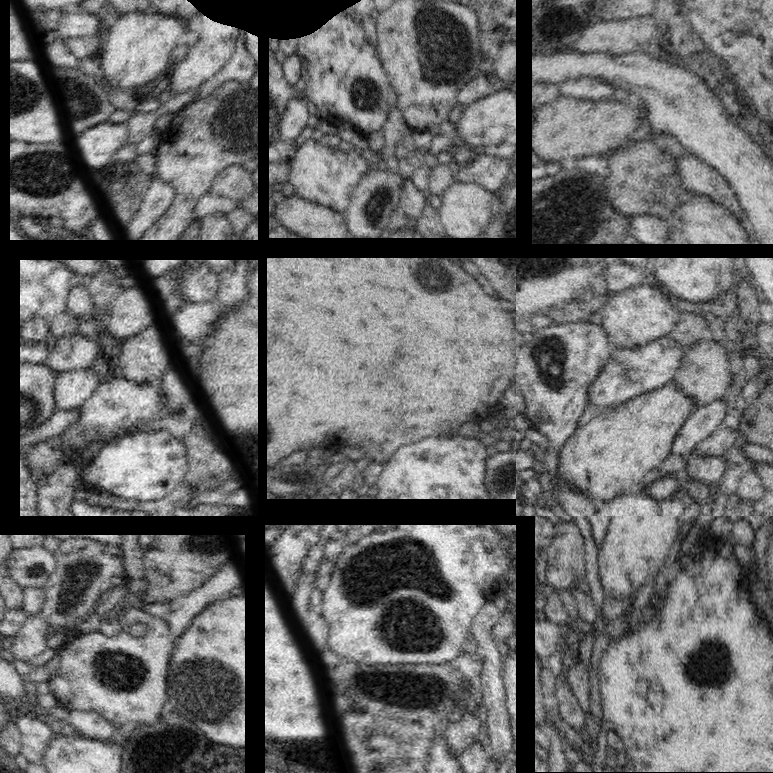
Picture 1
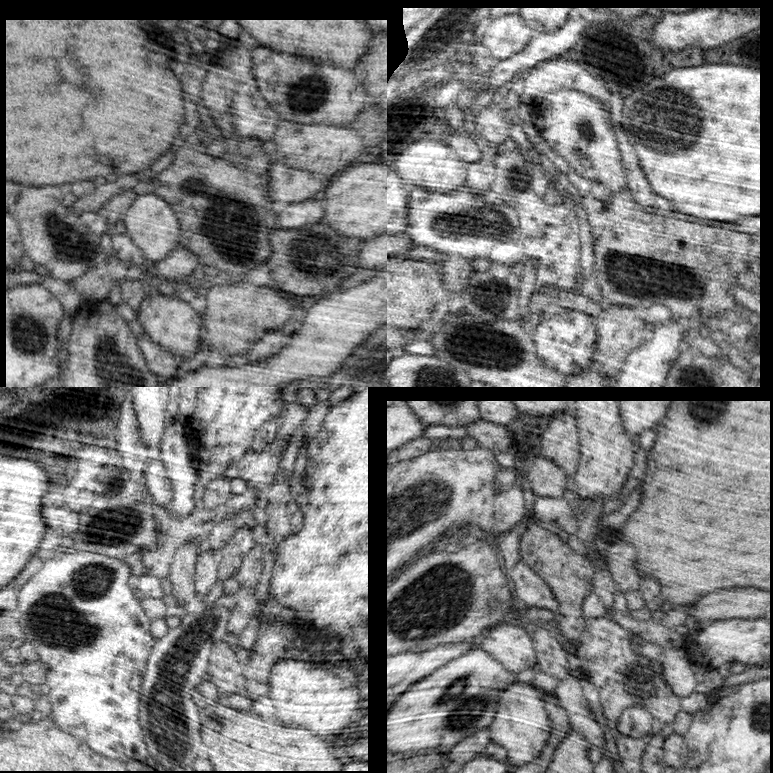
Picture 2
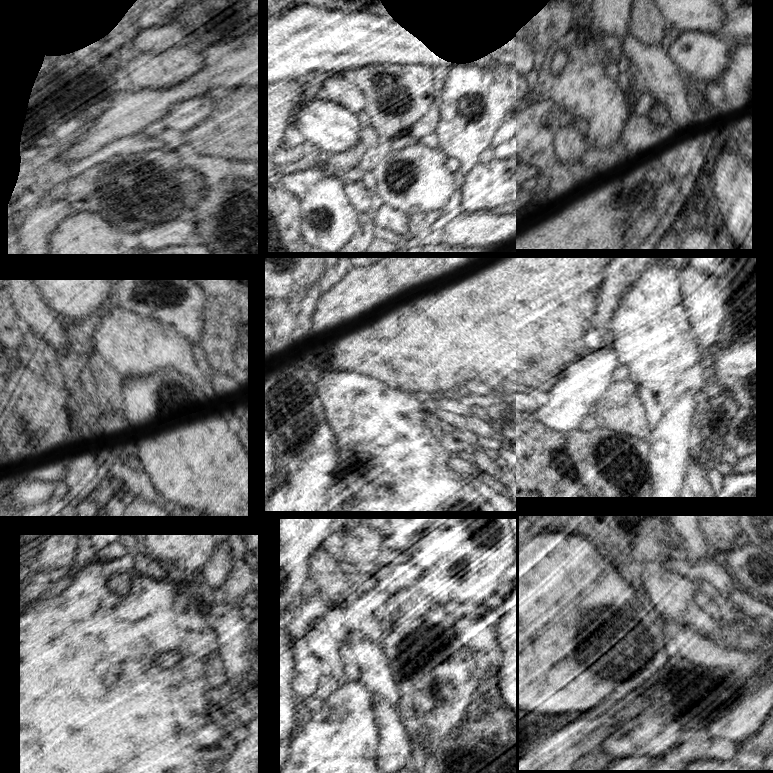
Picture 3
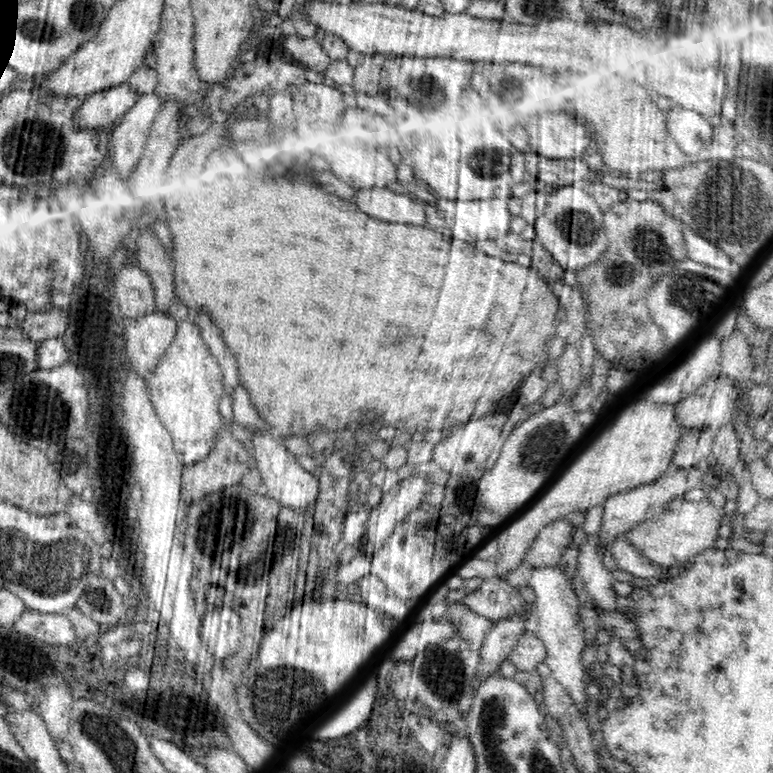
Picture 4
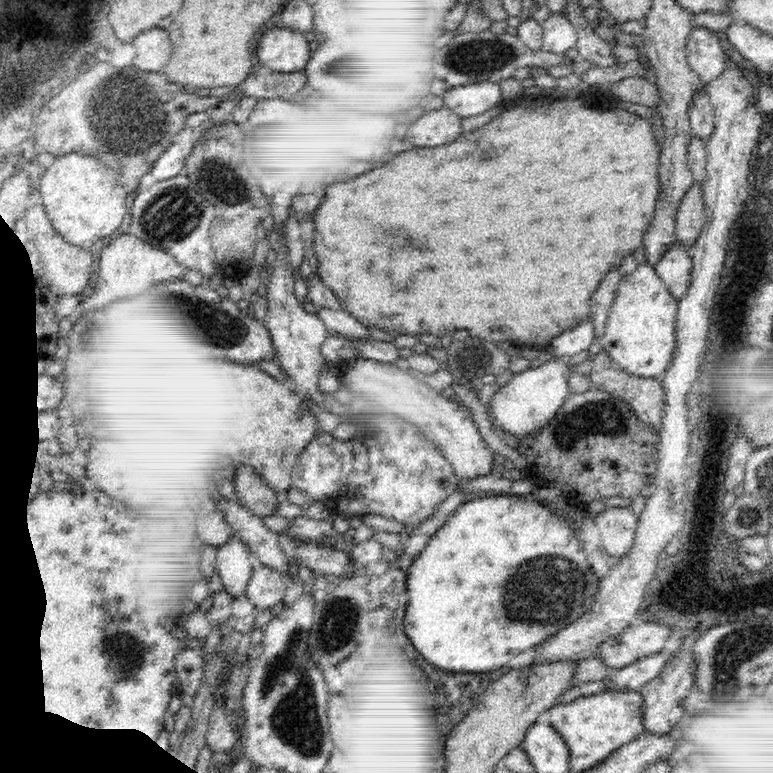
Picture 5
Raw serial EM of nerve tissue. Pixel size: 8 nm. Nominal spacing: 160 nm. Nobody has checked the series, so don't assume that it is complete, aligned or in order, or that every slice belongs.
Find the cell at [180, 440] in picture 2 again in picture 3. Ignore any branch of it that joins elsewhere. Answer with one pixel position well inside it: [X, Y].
[395, 745]

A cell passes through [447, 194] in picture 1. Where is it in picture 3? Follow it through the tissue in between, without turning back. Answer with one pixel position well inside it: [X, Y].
[330, 222]

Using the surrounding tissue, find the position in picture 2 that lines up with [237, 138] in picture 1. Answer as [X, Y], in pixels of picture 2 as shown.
[635, 666]

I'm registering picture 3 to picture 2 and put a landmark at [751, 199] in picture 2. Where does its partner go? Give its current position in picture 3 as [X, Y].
[538, 553]

